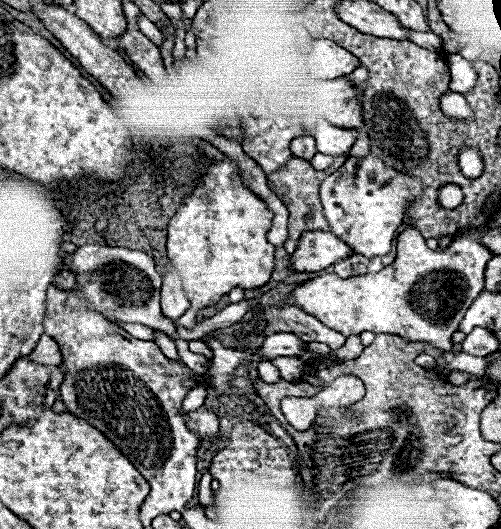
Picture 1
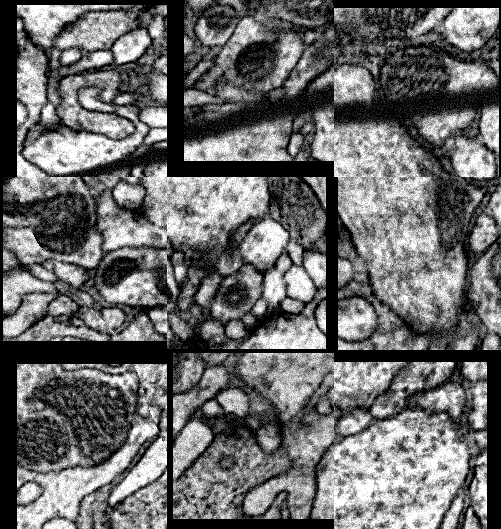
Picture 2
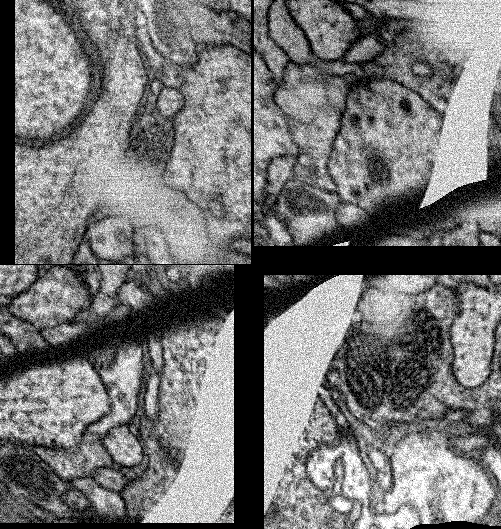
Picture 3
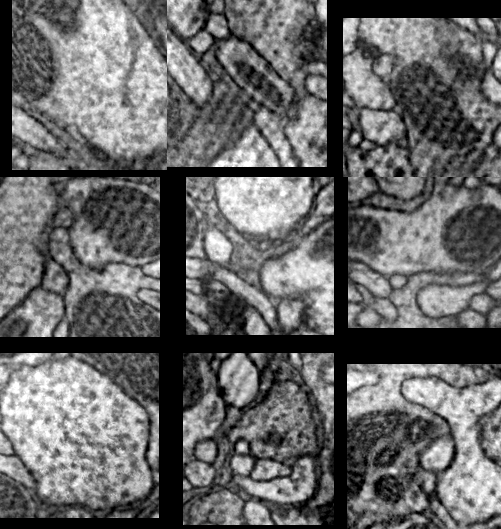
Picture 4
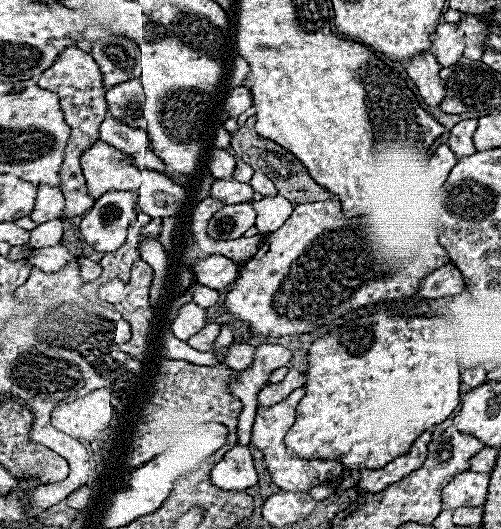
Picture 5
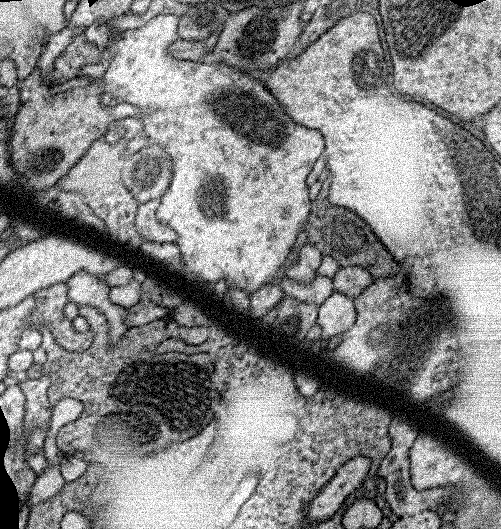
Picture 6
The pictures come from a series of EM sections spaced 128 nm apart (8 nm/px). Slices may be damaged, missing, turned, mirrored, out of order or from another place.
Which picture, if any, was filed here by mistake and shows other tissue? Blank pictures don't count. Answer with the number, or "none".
none

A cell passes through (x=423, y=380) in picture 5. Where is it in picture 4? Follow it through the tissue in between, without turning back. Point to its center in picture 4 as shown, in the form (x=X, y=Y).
(x=85, y=441)

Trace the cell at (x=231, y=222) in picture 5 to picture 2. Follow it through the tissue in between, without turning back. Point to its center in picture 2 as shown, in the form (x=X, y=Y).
(x=237, y=293)

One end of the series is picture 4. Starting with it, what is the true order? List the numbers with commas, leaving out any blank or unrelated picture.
4, 1, 3, 2, 6, 5

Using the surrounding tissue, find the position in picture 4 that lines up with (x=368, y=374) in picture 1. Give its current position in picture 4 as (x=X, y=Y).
(x=400, y=311)

